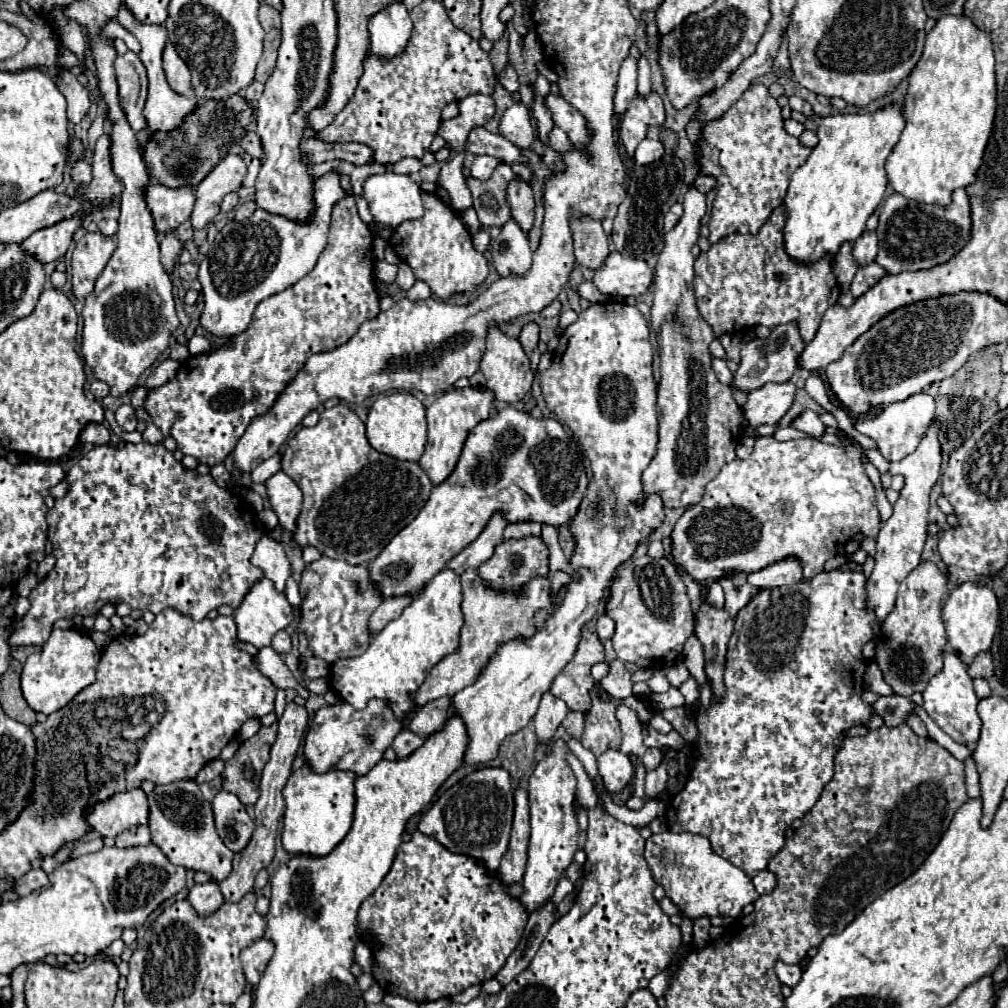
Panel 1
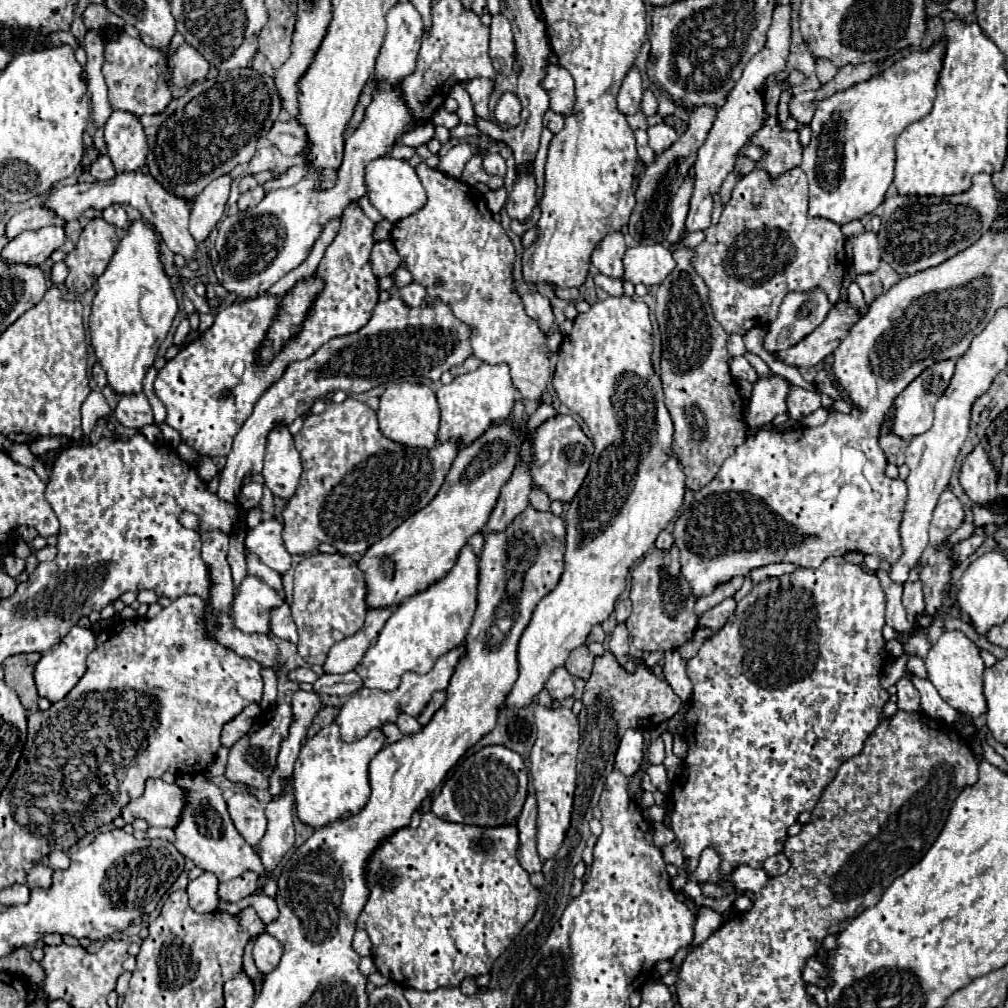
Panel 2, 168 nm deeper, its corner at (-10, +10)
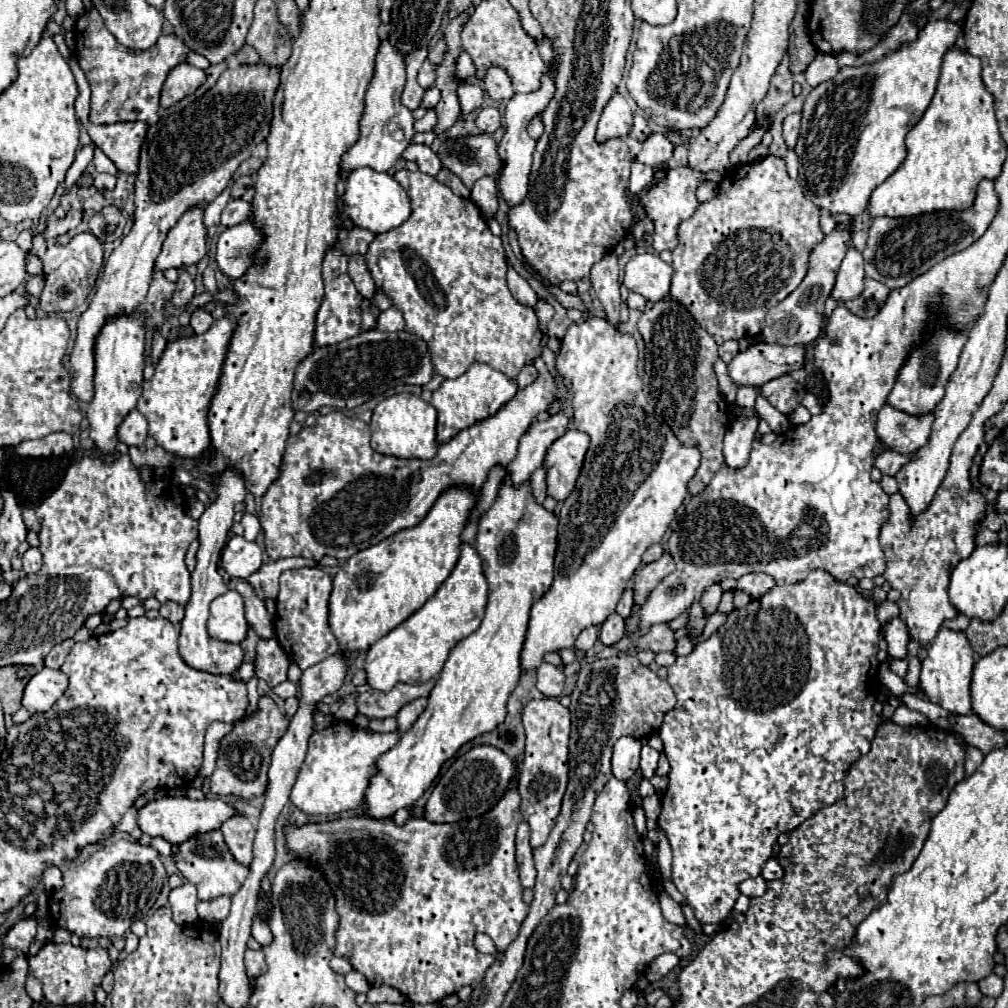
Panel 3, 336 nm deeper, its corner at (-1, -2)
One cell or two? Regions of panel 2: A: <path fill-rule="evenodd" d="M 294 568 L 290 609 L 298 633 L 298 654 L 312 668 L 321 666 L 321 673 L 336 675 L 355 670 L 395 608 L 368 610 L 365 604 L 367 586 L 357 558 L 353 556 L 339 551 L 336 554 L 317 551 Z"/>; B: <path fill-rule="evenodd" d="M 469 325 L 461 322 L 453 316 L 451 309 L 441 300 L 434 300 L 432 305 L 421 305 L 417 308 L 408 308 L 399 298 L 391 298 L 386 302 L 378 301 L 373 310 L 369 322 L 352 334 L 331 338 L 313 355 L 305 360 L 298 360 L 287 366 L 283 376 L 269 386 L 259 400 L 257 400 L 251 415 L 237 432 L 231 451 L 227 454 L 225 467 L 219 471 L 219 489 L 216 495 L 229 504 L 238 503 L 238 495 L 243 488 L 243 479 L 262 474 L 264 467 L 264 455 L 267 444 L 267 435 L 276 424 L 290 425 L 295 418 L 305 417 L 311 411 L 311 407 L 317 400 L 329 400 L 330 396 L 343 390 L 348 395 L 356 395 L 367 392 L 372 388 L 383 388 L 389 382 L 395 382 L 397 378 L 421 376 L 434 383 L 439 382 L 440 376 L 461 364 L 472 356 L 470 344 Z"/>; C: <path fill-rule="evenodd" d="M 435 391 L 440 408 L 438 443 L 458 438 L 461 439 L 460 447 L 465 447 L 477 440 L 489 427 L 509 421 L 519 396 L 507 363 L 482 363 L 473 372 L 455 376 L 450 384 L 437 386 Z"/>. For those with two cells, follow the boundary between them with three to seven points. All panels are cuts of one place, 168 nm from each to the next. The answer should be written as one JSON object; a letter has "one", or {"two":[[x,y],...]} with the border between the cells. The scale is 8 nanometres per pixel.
{"A":{"two":[[368,610],[363,624],[355,633],[347,635],[338,641],[326,653],[321,666]]},"B":"one","C":"one"}

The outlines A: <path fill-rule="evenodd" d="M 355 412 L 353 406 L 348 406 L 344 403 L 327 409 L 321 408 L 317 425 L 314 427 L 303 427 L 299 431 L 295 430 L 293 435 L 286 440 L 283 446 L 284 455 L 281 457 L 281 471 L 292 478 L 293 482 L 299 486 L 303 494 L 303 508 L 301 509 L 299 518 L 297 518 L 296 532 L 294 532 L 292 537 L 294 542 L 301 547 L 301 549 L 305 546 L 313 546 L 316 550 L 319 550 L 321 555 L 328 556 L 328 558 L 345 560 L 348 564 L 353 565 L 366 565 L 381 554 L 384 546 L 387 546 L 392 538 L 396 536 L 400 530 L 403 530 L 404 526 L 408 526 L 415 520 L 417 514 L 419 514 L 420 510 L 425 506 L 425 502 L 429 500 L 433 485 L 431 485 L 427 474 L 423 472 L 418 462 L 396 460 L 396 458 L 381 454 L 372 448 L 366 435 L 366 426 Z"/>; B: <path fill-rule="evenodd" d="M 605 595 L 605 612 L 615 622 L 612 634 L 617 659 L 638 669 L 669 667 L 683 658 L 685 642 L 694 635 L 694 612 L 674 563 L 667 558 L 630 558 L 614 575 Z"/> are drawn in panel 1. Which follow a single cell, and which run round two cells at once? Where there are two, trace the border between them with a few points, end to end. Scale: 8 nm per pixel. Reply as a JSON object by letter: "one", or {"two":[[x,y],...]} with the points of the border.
{"A":"one","B":"one"}

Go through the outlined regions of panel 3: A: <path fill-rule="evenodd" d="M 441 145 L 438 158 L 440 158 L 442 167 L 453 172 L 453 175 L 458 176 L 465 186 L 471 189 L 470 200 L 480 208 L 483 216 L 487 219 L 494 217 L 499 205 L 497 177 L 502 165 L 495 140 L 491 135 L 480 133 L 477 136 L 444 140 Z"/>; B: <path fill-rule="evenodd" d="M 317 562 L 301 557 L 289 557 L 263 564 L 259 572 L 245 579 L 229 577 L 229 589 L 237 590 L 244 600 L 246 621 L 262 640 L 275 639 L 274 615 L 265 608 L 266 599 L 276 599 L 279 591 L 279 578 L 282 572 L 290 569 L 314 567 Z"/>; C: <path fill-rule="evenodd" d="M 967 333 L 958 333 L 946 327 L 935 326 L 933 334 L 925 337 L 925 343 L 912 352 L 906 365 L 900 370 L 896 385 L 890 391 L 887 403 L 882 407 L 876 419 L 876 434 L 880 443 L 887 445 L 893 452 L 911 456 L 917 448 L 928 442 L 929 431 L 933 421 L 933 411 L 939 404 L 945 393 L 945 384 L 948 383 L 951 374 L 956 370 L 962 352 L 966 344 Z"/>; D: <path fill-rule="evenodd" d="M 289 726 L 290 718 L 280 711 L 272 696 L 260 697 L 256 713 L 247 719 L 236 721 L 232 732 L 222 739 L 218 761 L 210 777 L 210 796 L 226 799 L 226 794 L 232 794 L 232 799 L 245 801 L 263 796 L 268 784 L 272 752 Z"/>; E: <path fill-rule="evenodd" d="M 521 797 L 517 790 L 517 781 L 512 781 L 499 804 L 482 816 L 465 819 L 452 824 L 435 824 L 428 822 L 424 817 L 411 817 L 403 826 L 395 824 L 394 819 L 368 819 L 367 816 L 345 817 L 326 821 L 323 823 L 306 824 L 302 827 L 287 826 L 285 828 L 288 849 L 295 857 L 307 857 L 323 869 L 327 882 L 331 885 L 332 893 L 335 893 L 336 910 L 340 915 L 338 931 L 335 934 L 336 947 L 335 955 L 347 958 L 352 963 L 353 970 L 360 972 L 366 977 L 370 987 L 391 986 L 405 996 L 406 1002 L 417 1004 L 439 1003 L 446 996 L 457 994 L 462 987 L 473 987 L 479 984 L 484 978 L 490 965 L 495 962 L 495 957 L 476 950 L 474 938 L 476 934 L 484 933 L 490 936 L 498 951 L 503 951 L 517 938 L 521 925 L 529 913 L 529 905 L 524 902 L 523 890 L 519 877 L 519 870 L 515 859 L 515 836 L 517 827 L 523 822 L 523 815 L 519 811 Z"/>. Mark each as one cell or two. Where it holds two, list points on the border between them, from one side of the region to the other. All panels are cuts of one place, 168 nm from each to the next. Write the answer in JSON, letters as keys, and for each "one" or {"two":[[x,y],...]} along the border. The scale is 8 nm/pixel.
{"A":{"two":[[496,179],[491,175],[482,175],[471,188]]},"B":{"two":[[245,579],[253,590],[263,601]]},"C":{"two":[[886,403],[914,417],[921,417],[927,413],[932,413]]},"D":"one","E":"one"}

